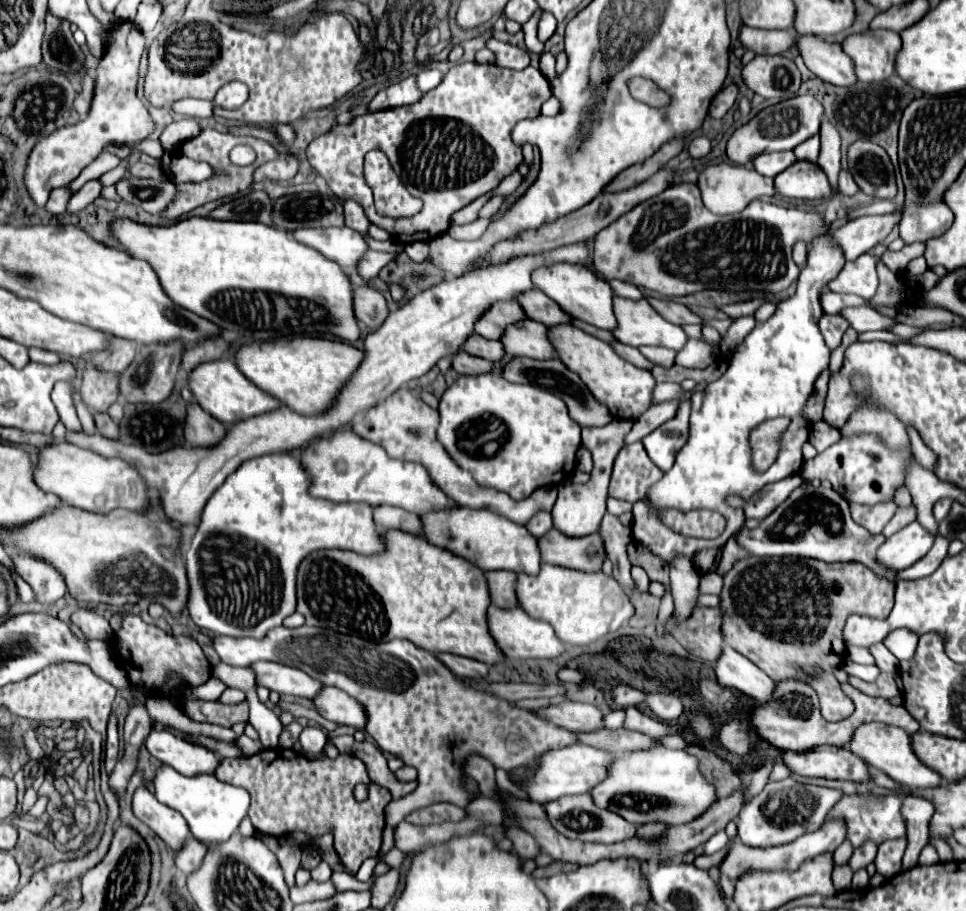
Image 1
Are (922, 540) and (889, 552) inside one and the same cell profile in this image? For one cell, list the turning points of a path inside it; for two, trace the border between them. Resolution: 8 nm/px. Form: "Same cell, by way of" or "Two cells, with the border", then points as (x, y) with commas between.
Same cell, by way of (905, 545)

